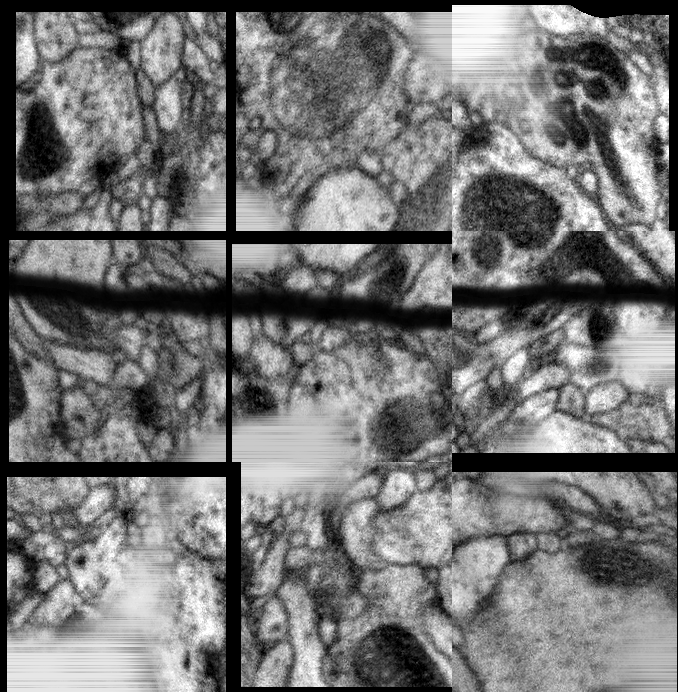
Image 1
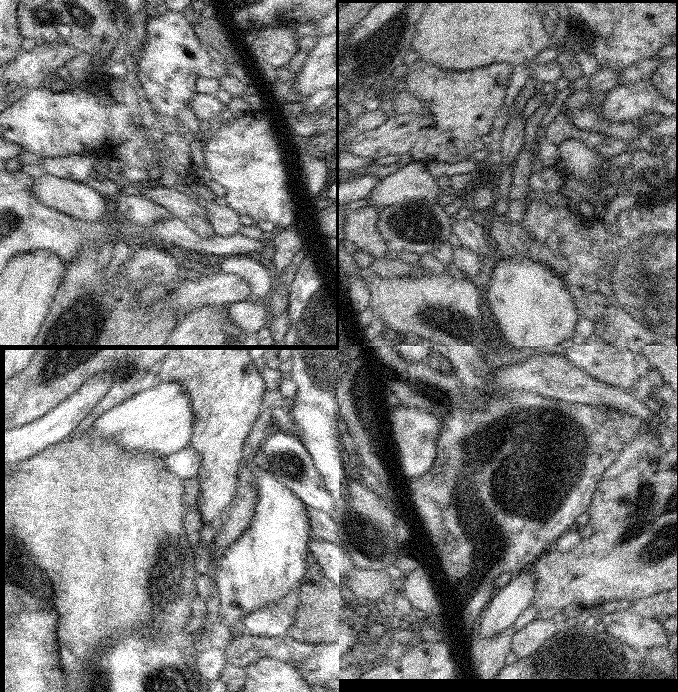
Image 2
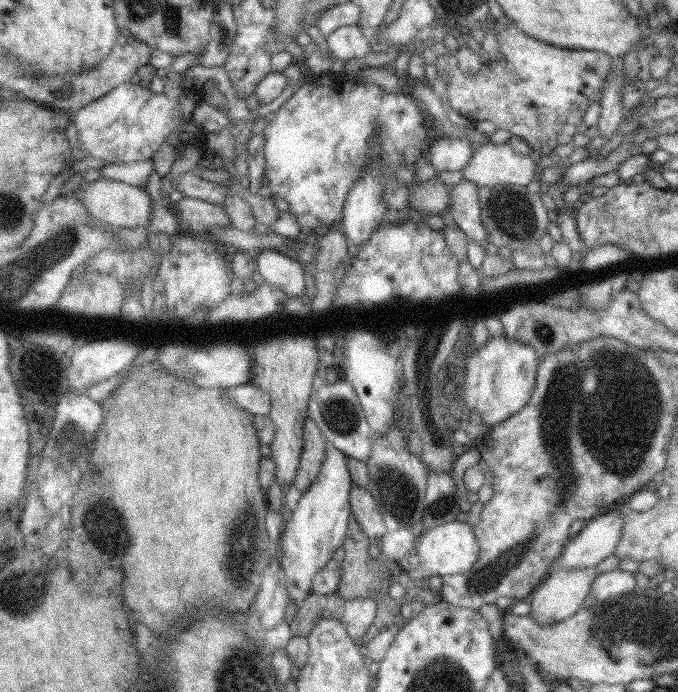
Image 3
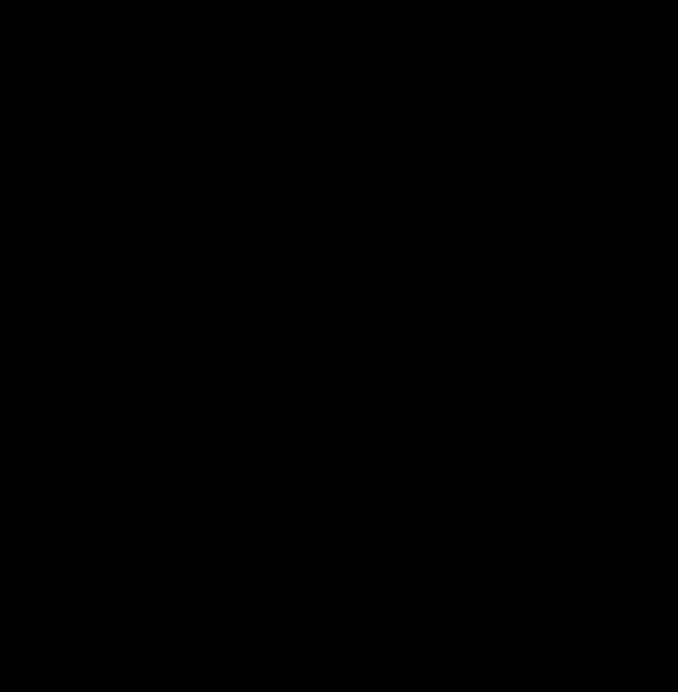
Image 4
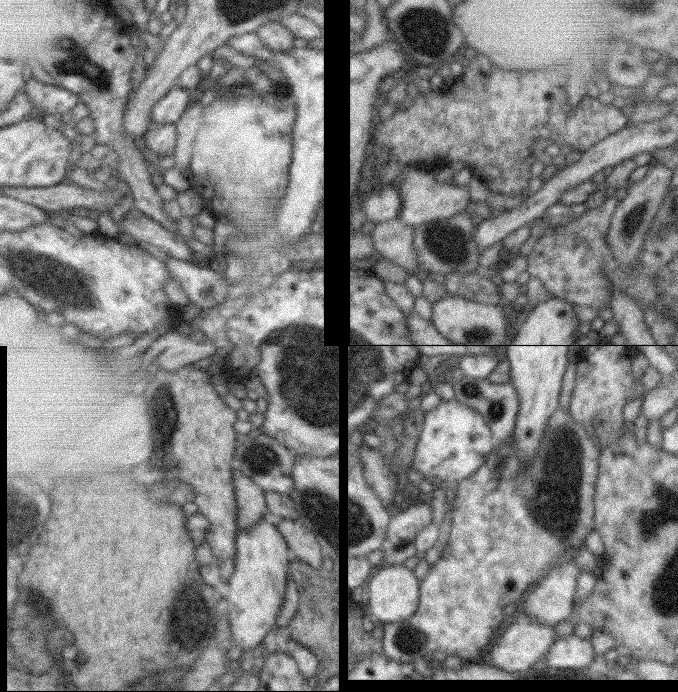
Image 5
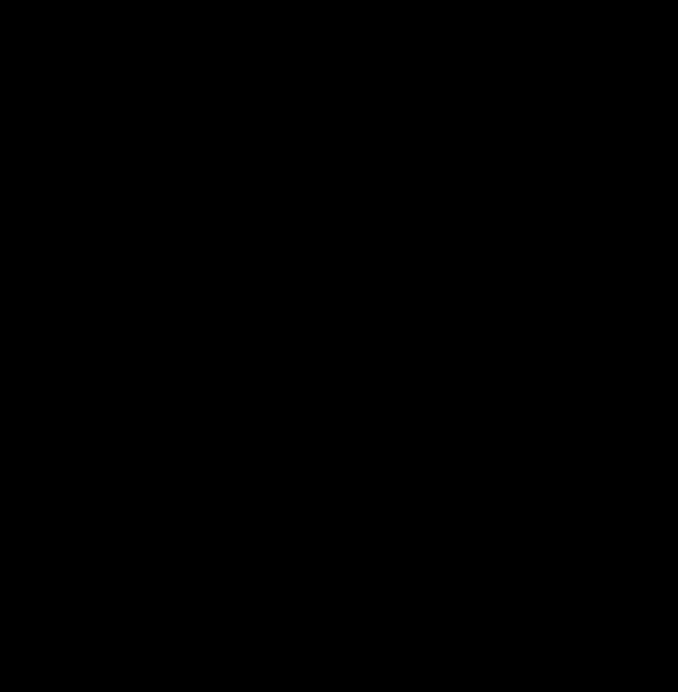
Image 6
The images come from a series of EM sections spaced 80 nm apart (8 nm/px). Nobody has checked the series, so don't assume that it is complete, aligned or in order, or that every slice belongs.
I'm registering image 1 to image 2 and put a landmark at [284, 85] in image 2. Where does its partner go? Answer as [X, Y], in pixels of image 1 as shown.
[120, 407]

